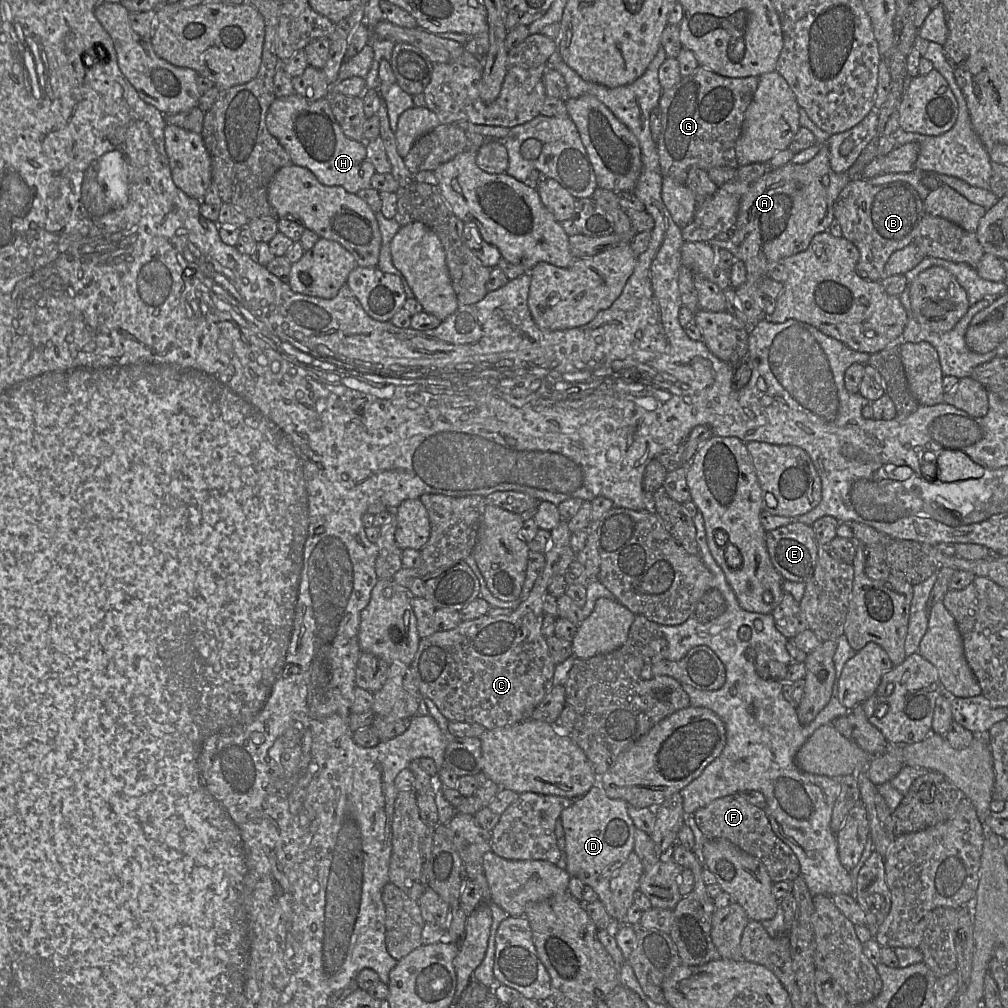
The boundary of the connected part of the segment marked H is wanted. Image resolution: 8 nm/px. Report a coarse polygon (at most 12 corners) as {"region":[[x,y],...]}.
{"region":[[276,98],[266,127],[292,163],[354,194],[376,170],[326,98]]}

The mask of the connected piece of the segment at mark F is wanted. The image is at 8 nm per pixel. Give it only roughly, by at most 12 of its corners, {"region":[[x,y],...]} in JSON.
{"region":[[735,793],[693,817],[707,839],[760,859],[771,880],[801,875],[763,809]]}

